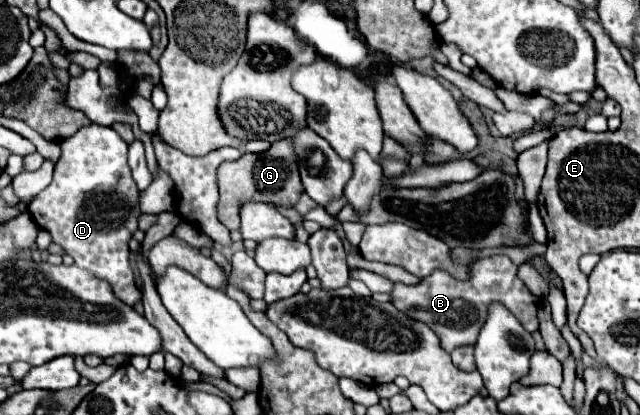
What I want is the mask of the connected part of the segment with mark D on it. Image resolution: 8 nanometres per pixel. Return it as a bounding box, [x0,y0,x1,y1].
[27,126,141,306]

